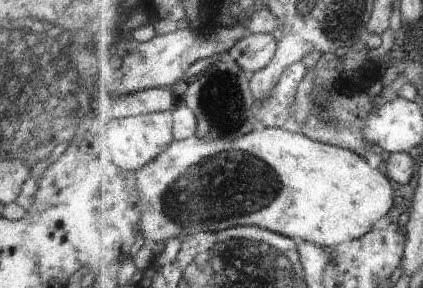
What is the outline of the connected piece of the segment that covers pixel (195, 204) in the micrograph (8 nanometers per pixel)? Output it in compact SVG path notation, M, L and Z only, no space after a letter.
M260 126L252 133L243 136L243 138L235 139L233 142L229 142L225 138L215 139L212 137L199 137L198 135L183 141L175 140L167 148L167 151L162 153L162 156L159 156L147 167L139 170L137 174L140 198L142 199L144 239L153 241L155 244L165 244L170 239L179 237L181 231L193 235L196 233L217 233L240 225L256 225L293 239L304 239L315 245L331 248L334 245L342 244L343 241L361 239L366 235L370 235L382 221L385 221L387 214L393 210L393 206L395 206L395 190L397 189L396 183L387 173L383 174L381 170L372 168L365 158L350 149L312 140L304 133L291 133L288 129L263 128Z

